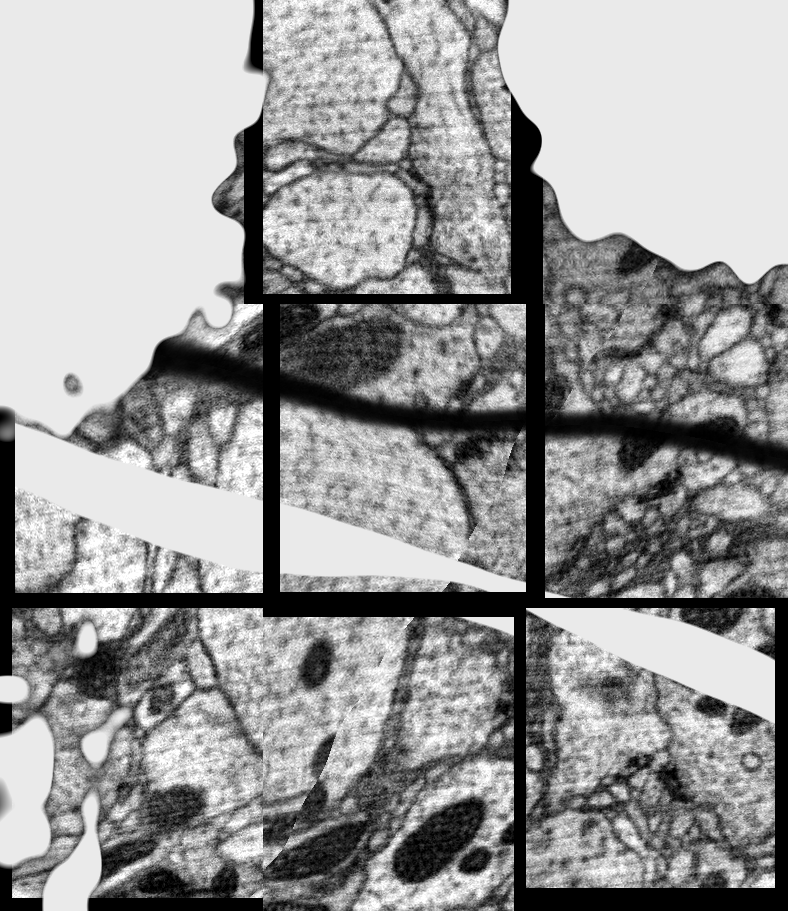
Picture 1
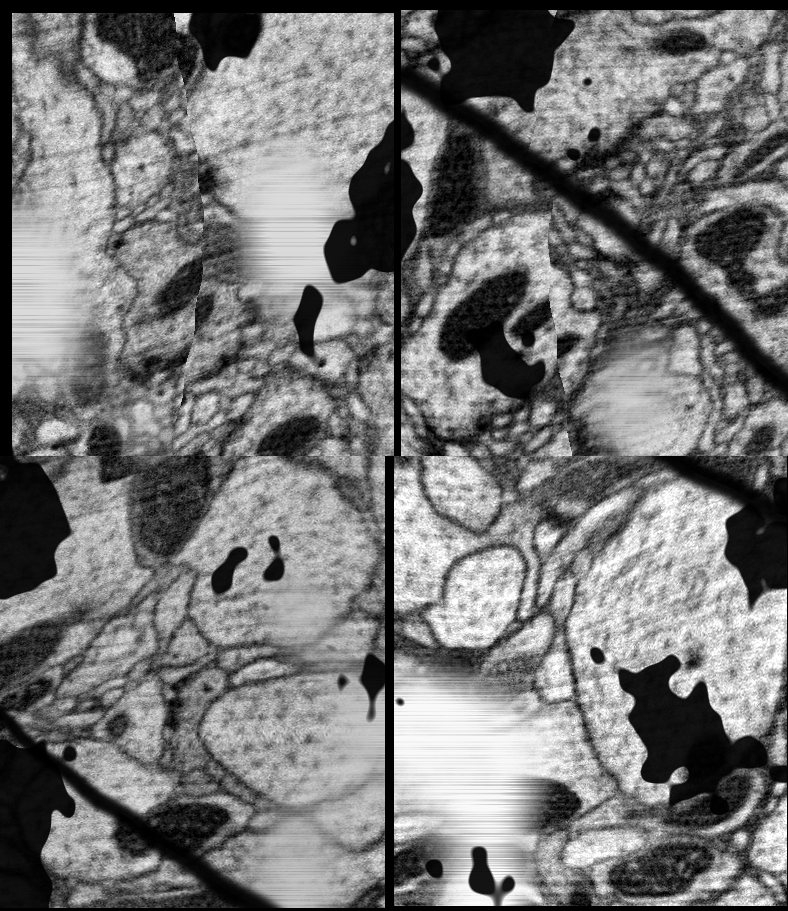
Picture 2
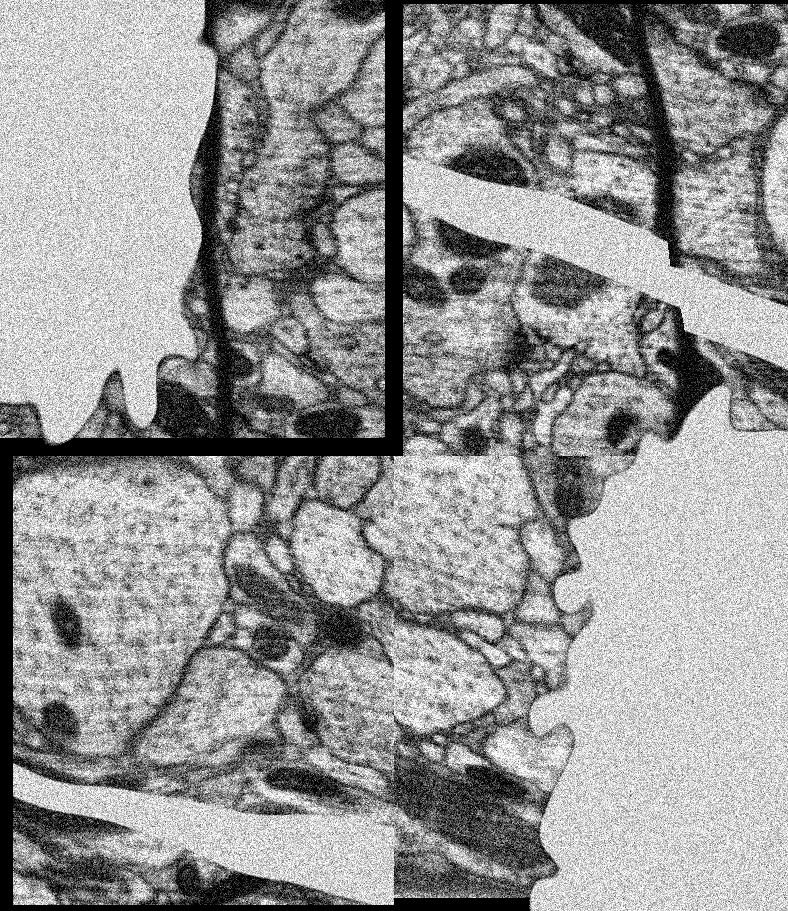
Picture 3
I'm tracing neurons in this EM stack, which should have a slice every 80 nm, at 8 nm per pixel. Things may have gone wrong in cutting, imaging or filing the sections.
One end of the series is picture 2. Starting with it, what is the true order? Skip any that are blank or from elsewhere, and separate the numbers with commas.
2, 1, 3

